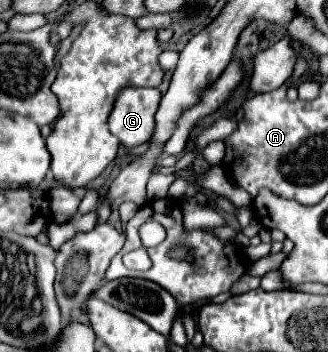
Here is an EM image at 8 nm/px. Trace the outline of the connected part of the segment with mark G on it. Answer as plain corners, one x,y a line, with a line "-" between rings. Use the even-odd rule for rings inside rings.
124,87
118,93
108,127
124,147
136,147
152,137
160,97
160,91
154,87

